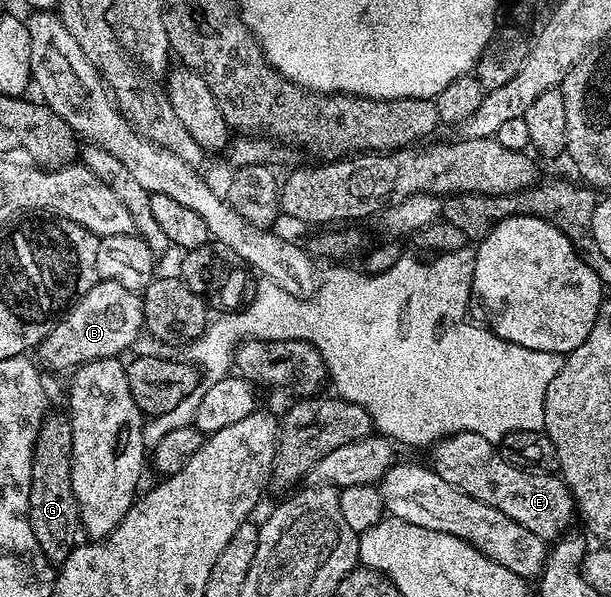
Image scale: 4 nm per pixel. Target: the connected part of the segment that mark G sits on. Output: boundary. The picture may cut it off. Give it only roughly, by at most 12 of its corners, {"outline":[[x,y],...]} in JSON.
{"outline":[[44,420],[31,464],[28,515],[48,561],[67,560],[82,527],[73,432]]}

